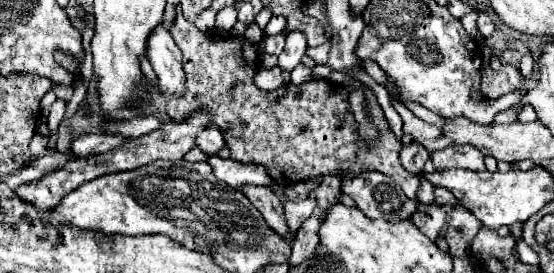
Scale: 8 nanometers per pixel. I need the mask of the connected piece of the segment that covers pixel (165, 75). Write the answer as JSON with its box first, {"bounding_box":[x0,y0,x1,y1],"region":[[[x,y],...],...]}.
{"bounding_box":[147,24,185,98],"region":[[[159,24],[159,28],[155,28],[155,32],[151,32],[151,36],[147,38],[147,58],[155,74],[159,76],[157,82],[165,98],[181,96],[185,92],[181,52],[163,24]]]}

